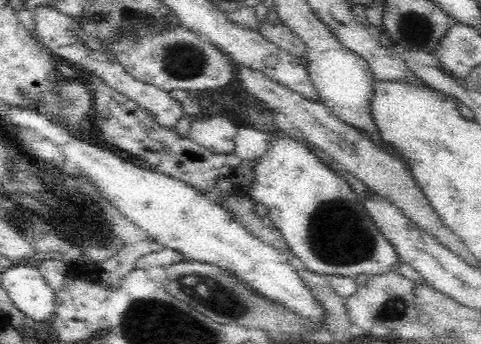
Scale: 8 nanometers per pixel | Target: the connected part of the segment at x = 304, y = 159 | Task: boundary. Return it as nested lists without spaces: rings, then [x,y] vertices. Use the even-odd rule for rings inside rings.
[[[266,132],[270,135],[270,147],[256,160],[248,197],[267,207],[266,217],[283,235],[289,251],[310,271],[325,276],[353,278],[360,273],[395,272],[402,261],[367,214],[363,200],[356,199],[347,181],[318,160],[305,138],[289,134],[280,137],[278,132]]]

